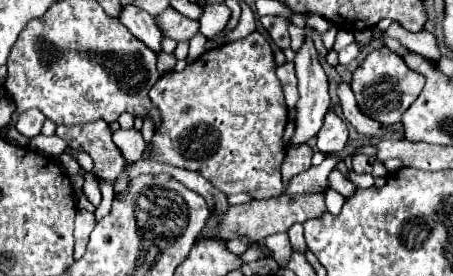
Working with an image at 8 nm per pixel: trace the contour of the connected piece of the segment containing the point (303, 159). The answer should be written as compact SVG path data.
M307 144L287 150L285 162L283 162L283 184L285 186L287 186L287 180L291 180L299 172L305 172L307 168L311 168L311 156L313 156L313 150Z

